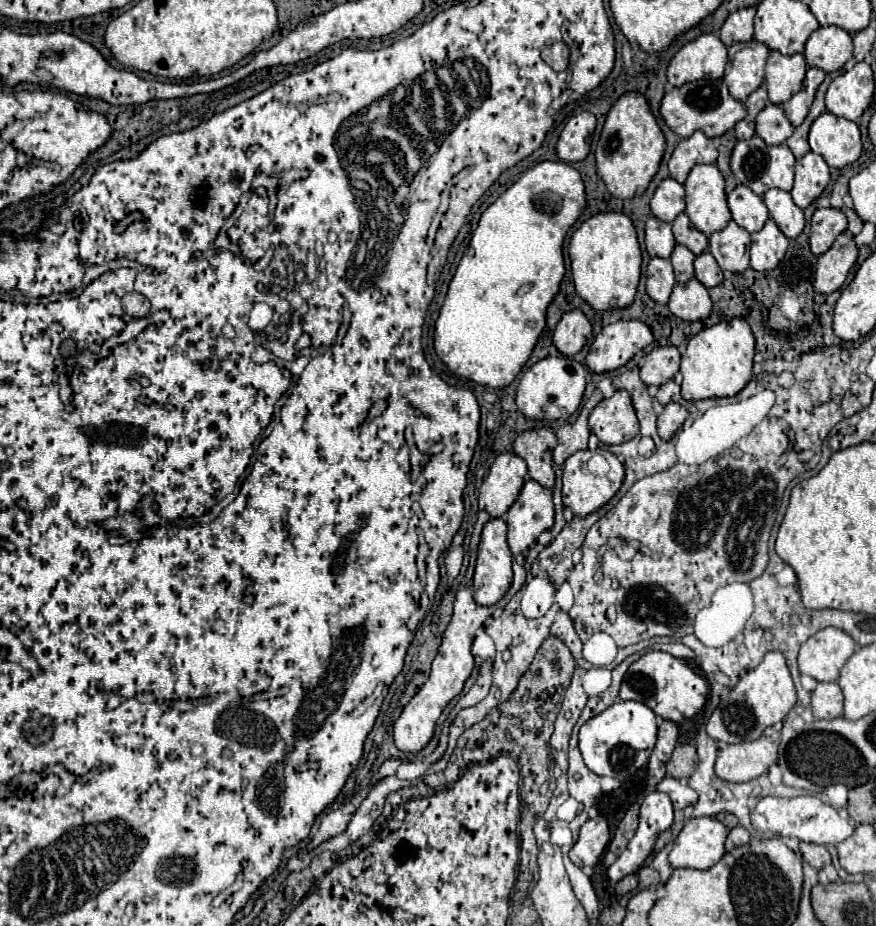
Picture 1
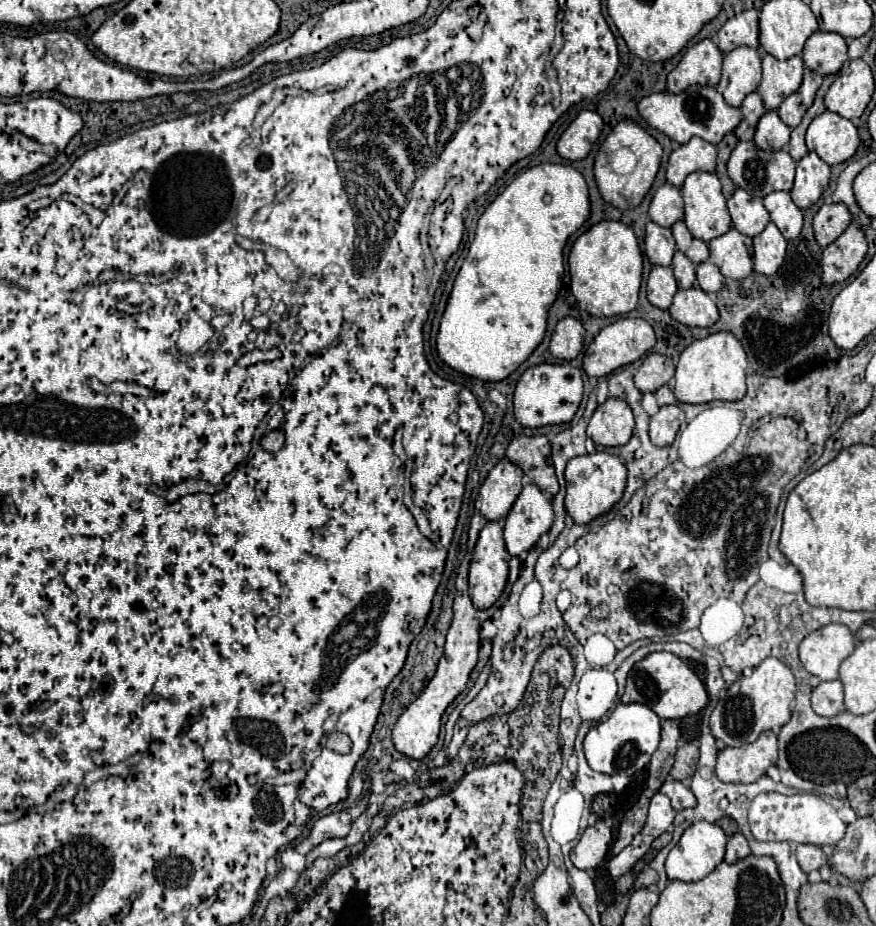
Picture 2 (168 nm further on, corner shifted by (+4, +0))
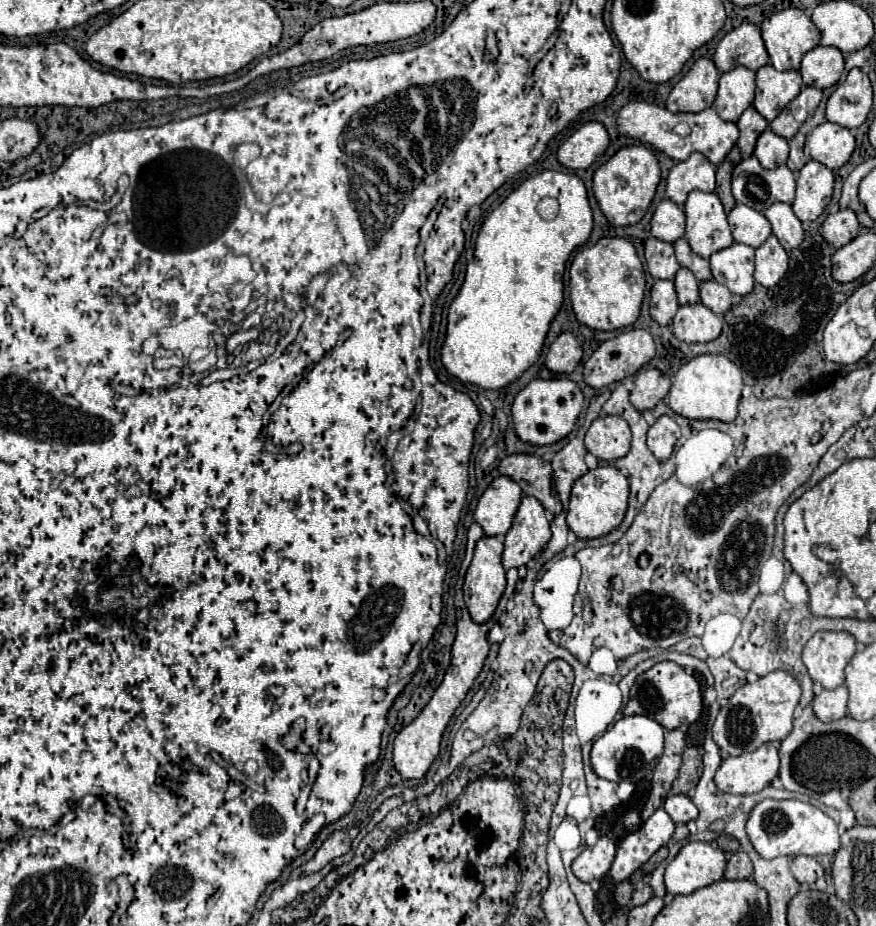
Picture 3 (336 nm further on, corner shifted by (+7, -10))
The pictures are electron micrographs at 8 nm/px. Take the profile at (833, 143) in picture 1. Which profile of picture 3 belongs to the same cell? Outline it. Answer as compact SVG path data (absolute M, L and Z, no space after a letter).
M833 122L819 124L807 136L805 142L805 156L825 164L831 170L837 170L845 162L849 162L853 150L855 150L853 134L847 128Z

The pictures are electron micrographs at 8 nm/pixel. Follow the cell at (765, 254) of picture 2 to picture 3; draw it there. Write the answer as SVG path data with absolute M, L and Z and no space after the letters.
M771 234L763 246L755 250L755 282L765 288L775 286L787 272L789 256L779 240Z

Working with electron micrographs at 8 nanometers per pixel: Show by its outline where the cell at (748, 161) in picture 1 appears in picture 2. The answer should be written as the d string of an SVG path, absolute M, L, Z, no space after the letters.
M738 142L738 146L732 150L730 160L728 160L728 174L732 178L732 182L746 190L752 196L764 198L766 194L774 192L774 190L784 190L788 192L794 184L794 168L796 162L792 160L792 156L786 150L774 150L774 152L766 152L762 148L758 148L754 142Z

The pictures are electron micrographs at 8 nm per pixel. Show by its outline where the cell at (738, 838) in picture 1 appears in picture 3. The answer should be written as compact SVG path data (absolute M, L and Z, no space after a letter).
M743 850L735 852L727 862L725 878L727 880L743 880L743 878L751 878L751 874L753 874L753 864L751 864L749 856Z

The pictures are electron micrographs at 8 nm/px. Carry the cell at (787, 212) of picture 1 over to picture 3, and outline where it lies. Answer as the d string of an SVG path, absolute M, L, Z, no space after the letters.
M777 202L765 210L765 216L773 226L773 234L777 236L777 240L781 240L781 246L787 252L791 252L793 248L797 248L801 244L805 232L803 232L801 220L793 214L789 204Z

